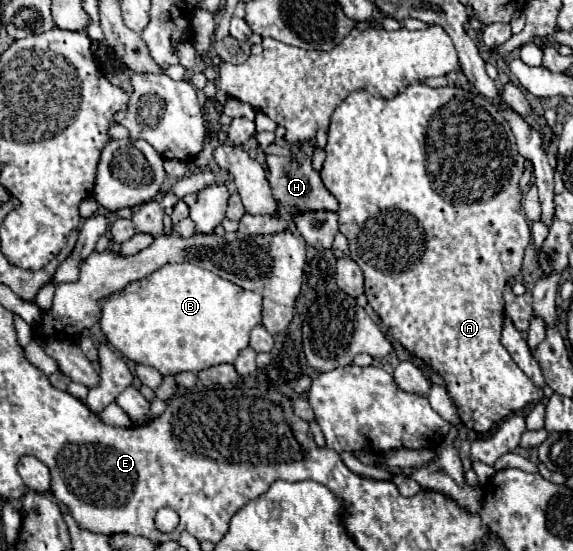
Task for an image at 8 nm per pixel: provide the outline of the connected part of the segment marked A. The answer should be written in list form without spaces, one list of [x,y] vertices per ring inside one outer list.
[[[410,84],[404,92],[396,94],[390,100],[374,98],[364,90],[352,92],[332,114],[330,128],[328,128],[328,144],[326,144],[326,160],[320,170],[322,182],[328,192],[338,200],[338,216],[340,216],[340,232],[350,242],[350,258],[362,268],[364,272],[364,294],[368,304],[380,316],[384,326],[390,330],[394,340],[398,340],[408,352],[424,360],[432,366],[444,380],[446,390],[458,408],[458,416],[464,426],[472,428],[478,434],[486,434],[494,424],[502,418],[510,416],[512,412],[522,410],[530,402],[542,402],[542,390],[532,384],[532,380],[516,366],[512,356],[500,344],[502,320],[504,320],[504,300],[502,290],[504,284],[520,274],[522,254],[530,242],[530,228],[524,216],[520,216],[520,194],[518,194],[518,180],[524,172],[524,158],[516,148],[516,140],[512,136],[512,128],[498,112],[498,108],[484,96],[474,94],[470,90],[462,90],[460,86],[444,86],[444,88],[430,88],[426,84]]]

